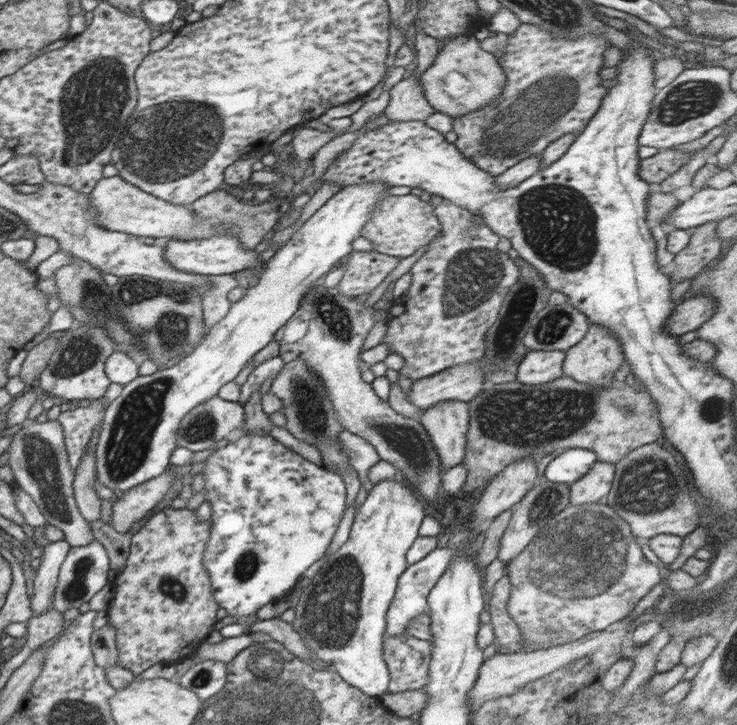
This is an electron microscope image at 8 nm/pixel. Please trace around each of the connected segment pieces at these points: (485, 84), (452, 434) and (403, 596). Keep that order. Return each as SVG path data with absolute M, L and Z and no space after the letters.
M474 35L458 36L441 42L438 56L421 74L422 88L426 101L434 111L448 116L465 114L484 109L503 93L507 76L491 52L480 48L480 41Z
M443 400L424 410L420 423L440 455L441 474L463 462L469 418L469 403L460 400Z
M436 547L429 552L422 560L409 564L408 568L400 575L397 588L390 606L386 613L385 639L388 636L401 636L406 634L408 623L414 620L419 614L428 611L427 598L432 588L438 583L441 574L446 570L455 550L451 547Z

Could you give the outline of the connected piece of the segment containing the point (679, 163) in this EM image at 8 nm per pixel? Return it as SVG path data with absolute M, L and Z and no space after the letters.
M678 149L660 150L658 154L650 158L641 159L639 164L639 175L652 186L659 184L676 174L682 166L686 166L692 153Z

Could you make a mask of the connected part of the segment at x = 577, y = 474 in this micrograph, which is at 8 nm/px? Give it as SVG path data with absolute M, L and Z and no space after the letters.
M568 449L547 464L545 476L553 483L571 484L584 477L596 461L597 454L592 450Z

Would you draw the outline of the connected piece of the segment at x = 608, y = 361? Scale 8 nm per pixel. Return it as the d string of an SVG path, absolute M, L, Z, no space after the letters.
M594 322L589 325L586 337L579 344L572 346L572 349L566 351L565 354L563 375L578 383L598 388L610 387L614 383L614 373L620 369L624 360L620 341L610 333L610 329L594 325Z

